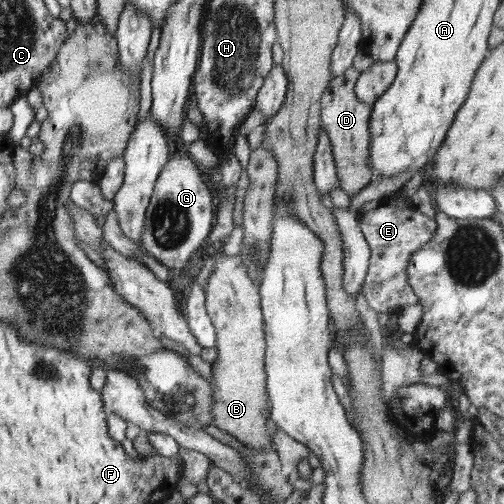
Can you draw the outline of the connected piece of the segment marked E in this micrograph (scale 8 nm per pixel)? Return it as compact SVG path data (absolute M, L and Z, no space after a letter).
M389 199L379 200L376 208L372 206L371 201L368 204L372 210L364 210L362 206L357 213L360 231L364 233L371 250L368 272L361 288L362 294L370 307L379 313L389 312L394 306L402 309L406 305L418 303L413 288L408 284L406 268L410 254L428 240L432 240L437 229L437 220L418 212L413 206L405 208L394 206Z

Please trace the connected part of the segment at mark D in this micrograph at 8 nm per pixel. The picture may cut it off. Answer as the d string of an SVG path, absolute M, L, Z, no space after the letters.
M354 67L346 69L344 74L338 74L336 78L331 78L328 86L322 94L321 104L321 127L328 132L333 157L338 172L339 186L348 194L350 200L356 198L356 194L360 194L360 190L364 190L370 181L376 177L372 167L368 165L368 156L370 156L371 132L368 120L372 108L364 102L360 102L355 93L355 86L360 72Z

